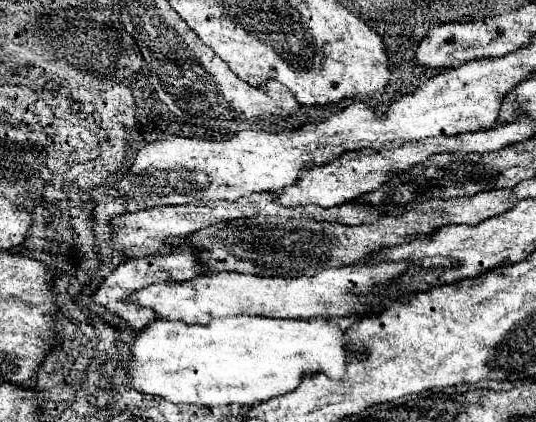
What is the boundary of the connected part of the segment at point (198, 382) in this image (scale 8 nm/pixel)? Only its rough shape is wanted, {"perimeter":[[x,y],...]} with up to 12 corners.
{"perimeter":[[154,320],[128,388],[254,406],[342,378],[332,320]]}

